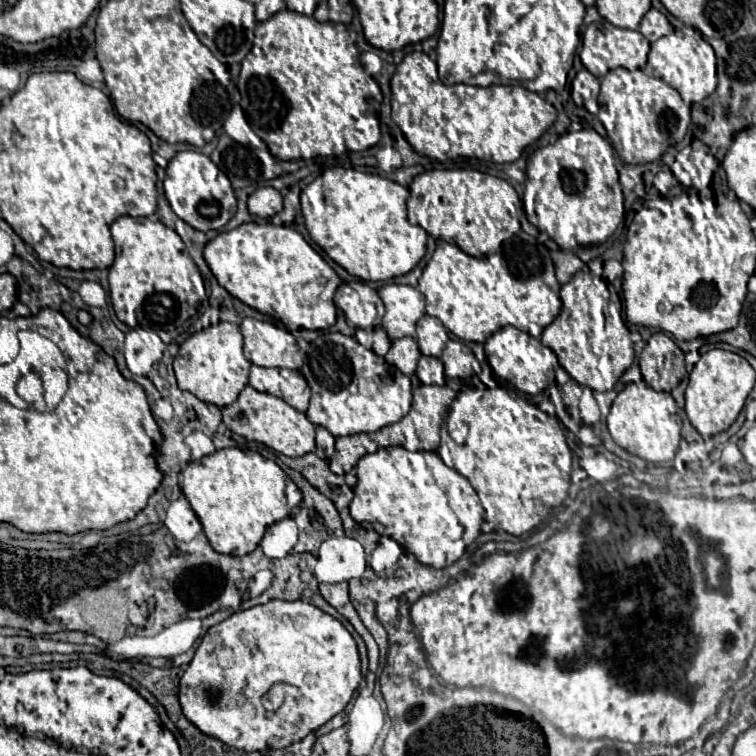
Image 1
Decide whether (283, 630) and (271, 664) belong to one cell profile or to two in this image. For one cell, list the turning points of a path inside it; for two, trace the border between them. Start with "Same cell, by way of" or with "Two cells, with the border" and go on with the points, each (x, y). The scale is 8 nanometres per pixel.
Same cell, by way of (280, 649)

